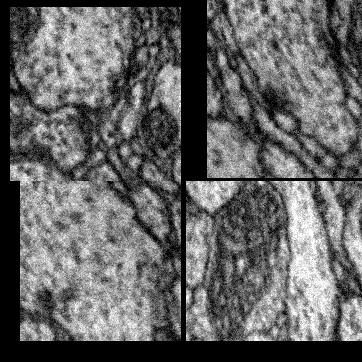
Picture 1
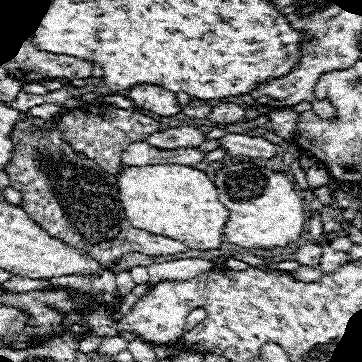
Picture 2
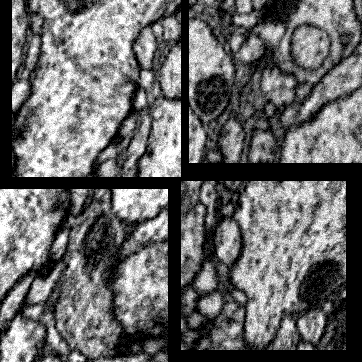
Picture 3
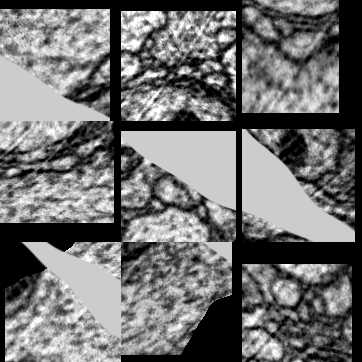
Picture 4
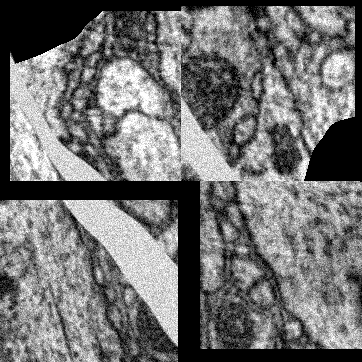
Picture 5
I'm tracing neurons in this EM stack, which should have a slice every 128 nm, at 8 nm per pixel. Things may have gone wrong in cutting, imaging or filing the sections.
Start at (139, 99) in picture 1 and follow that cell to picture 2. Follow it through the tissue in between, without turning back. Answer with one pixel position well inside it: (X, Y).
(238, 146)

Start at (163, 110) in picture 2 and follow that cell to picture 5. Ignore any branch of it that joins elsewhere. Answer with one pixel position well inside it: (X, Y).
(286, 26)

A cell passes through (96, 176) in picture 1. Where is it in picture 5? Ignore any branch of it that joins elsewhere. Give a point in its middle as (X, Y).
(245, 274)

